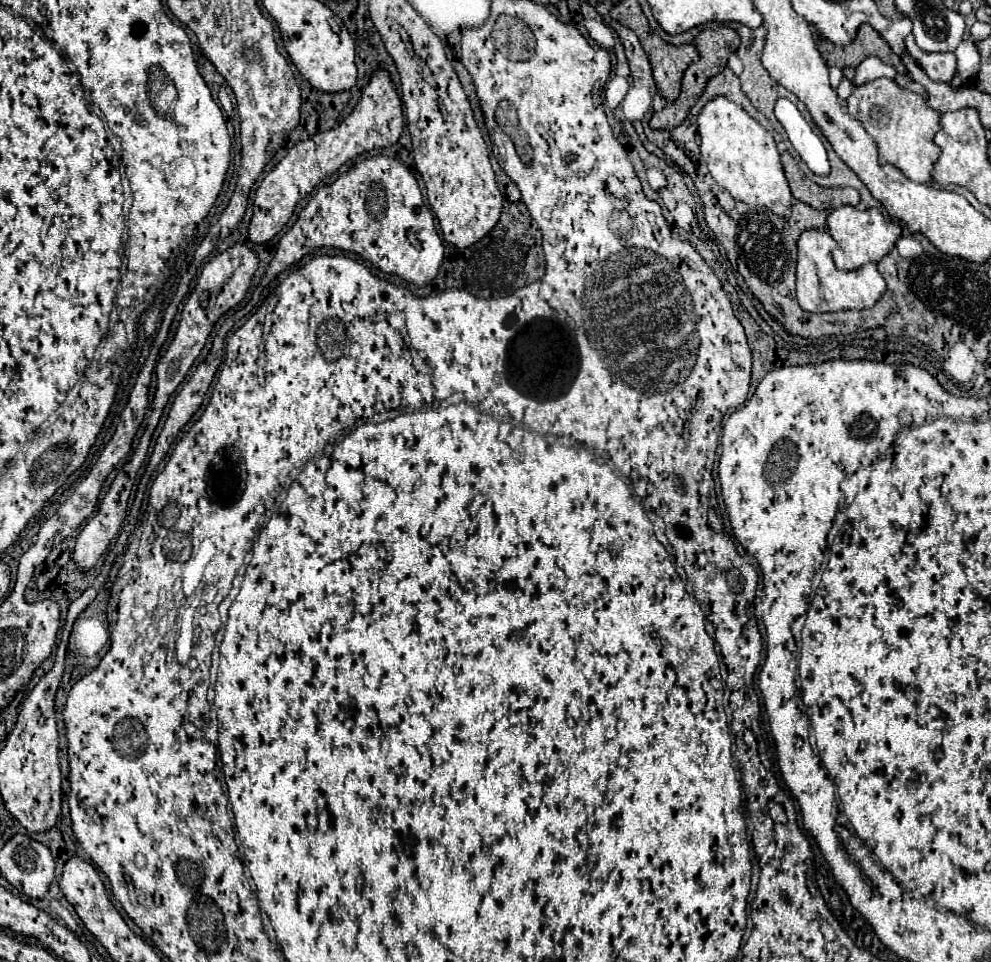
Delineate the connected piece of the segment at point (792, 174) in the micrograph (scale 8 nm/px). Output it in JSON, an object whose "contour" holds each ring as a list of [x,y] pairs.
{"contour":[[[785,151],[781,155],[785,177],[789,181],[791,193],[797,201],[811,205],[813,209],[837,209],[843,205],[857,205],[859,193],[853,187],[831,187],[825,189],[803,175],[797,163],[793,163],[793,155]]]}

